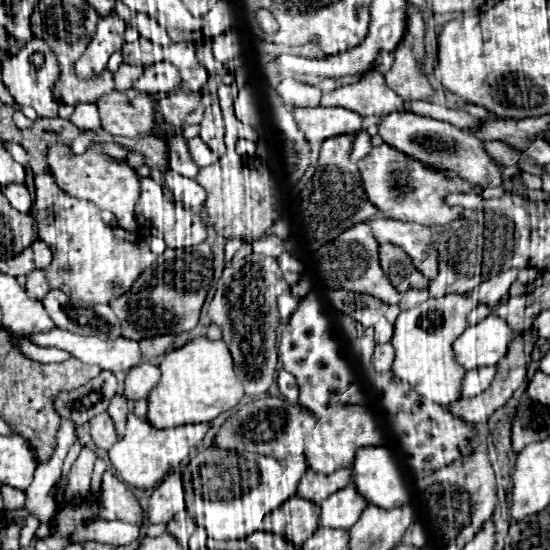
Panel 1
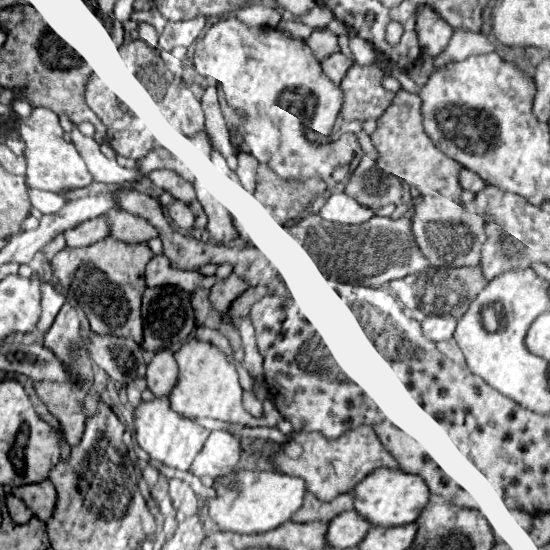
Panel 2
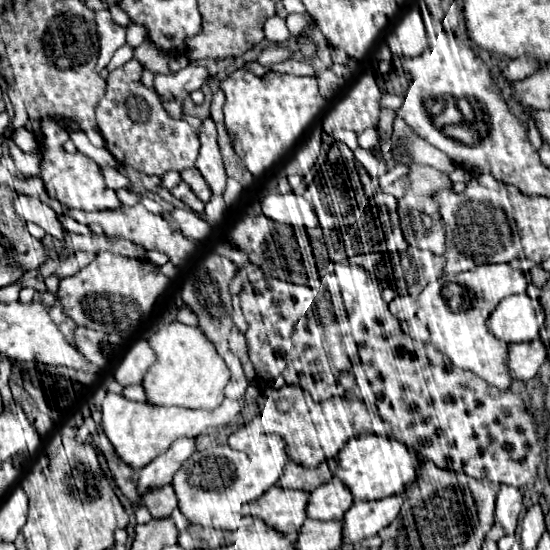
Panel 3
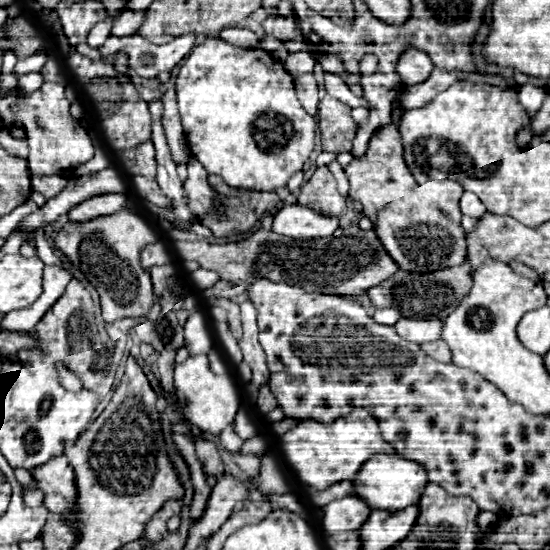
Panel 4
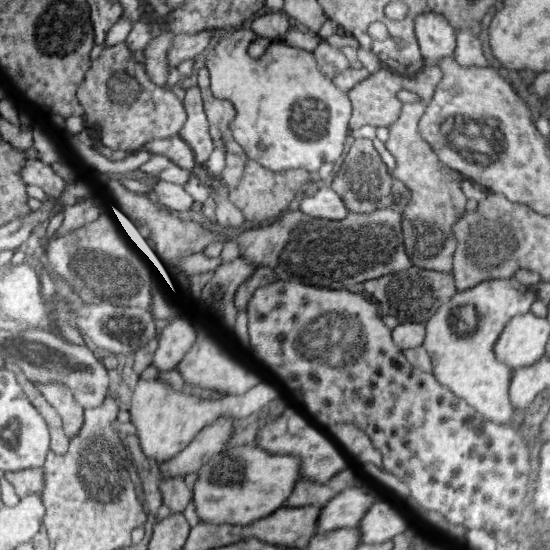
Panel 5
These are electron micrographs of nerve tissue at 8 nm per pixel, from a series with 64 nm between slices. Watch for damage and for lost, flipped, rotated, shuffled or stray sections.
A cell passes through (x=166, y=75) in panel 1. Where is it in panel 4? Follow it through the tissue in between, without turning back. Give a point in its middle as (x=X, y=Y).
(x=149, y=60)

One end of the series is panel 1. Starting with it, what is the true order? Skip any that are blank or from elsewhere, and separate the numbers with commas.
1, 3, 5, 2, 4

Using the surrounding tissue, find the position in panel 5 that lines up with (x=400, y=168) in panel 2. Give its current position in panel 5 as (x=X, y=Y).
(x=410, y=177)

